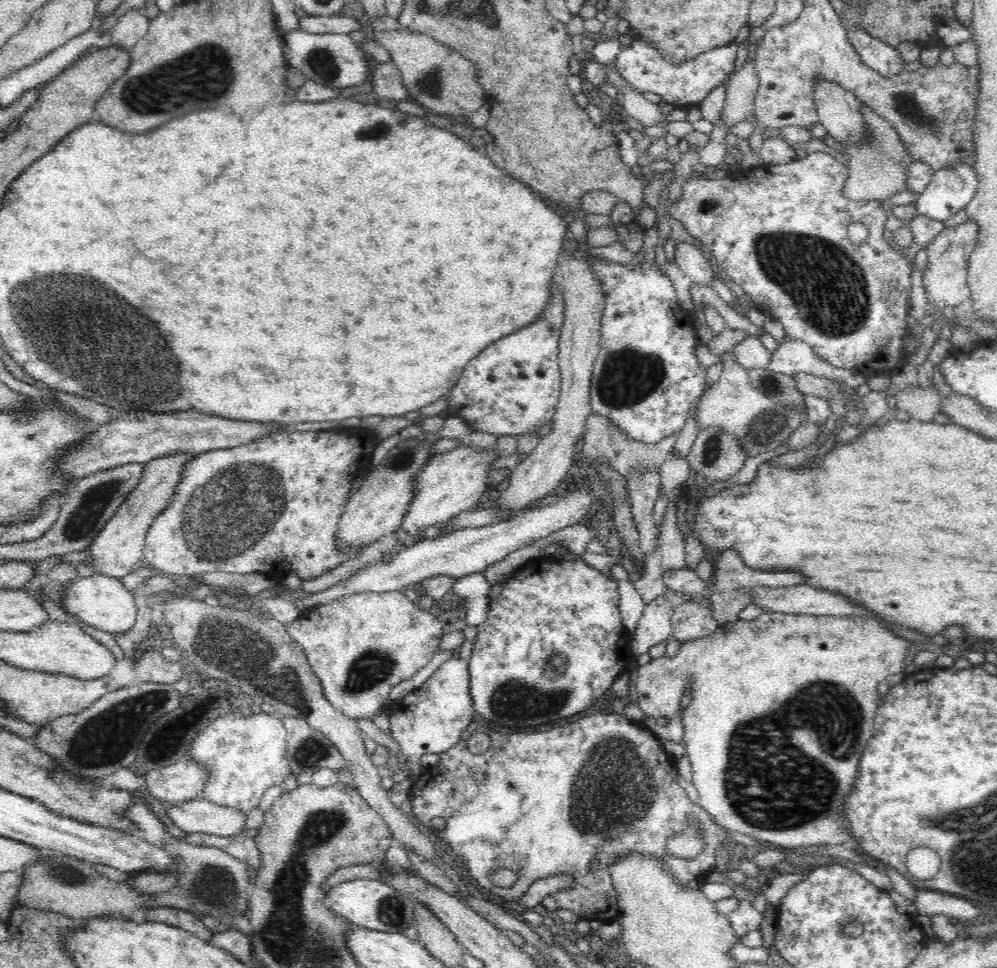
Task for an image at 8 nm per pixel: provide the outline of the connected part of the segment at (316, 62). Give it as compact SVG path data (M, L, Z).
M296 29L293 32L281 31L281 35L281 47L285 52L287 64L292 68L298 68L306 76L306 80L340 89L360 86L370 76L371 60L357 47L349 34L312 34Z

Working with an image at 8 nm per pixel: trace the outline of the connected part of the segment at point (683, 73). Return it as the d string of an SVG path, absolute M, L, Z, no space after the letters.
M638 36L630 46L626 46L618 54L614 65L627 84L639 92L658 94L662 97L663 102L673 104L675 108L685 108L698 106L712 90L718 88L729 78L730 73L734 70L736 58L738 58L736 55L738 46L738 43L732 41L730 44L701 52L693 59L676 65L664 58L662 51L658 51L650 41Z

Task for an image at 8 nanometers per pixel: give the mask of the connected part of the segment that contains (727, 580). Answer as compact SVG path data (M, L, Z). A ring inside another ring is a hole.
M724 550L718 558L716 558L716 566L713 574L714 583L711 587L711 610L713 617L718 624L724 625L729 622L739 620L738 613L742 608L754 604L752 592L758 586L767 586L768 588L782 588L782 586L798 586L798 584L806 583L806 575L798 574L796 571L788 570L755 570L747 566L736 550Z

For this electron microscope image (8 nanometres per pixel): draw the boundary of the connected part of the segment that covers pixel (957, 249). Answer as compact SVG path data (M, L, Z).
M967 220L955 228L945 228L927 246L927 266L923 272L923 287L927 294L927 302L934 304L942 311L945 306L954 308L970 301L970 287L968 287L968 267L972 251L977 245L979 233L978 224Z

